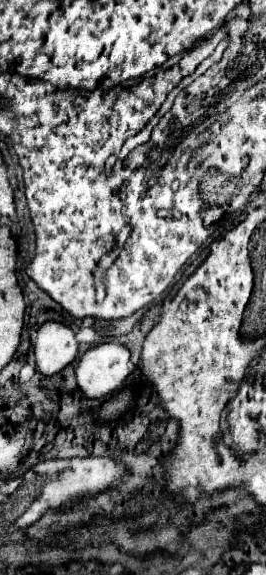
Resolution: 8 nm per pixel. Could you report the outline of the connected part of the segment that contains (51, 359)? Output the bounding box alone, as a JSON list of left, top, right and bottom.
[34,321,78,375]

